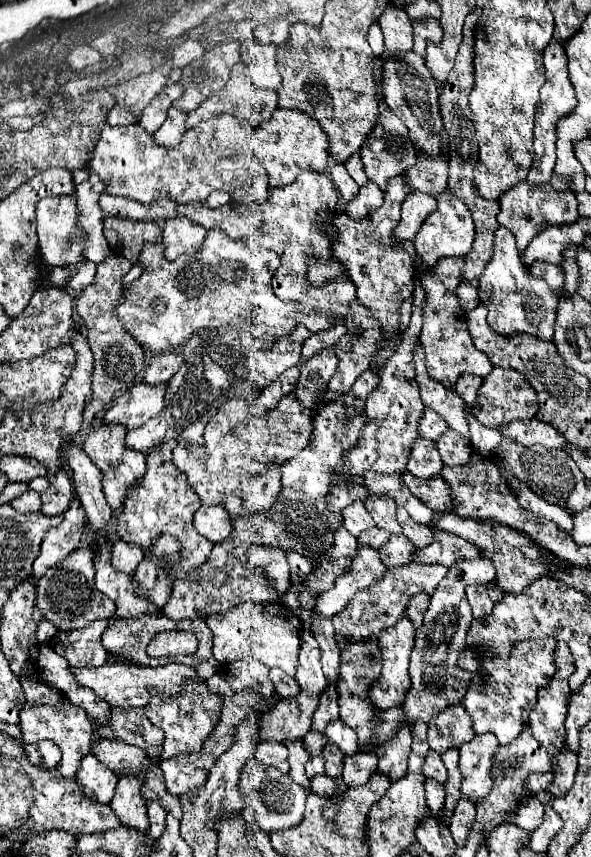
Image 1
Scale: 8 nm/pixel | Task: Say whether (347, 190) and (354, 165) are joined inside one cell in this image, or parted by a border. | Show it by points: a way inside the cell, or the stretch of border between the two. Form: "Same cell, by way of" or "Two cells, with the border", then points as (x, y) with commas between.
Two cells, with the border (344, 163), (344, 166), (346, 167), (348, 174), (350, 174), (350, 176), (356, 181), (356, 184), (359, 184), (361, 187)

